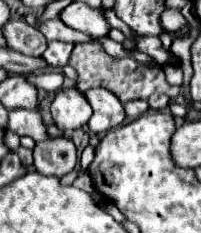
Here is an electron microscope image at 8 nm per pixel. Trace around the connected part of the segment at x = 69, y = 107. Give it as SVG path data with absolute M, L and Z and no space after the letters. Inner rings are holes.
M76 87L60 89L50 105L54 123L64 129L64 133L72 133L78 127L84 127L92 115L92 107L82 91Z

